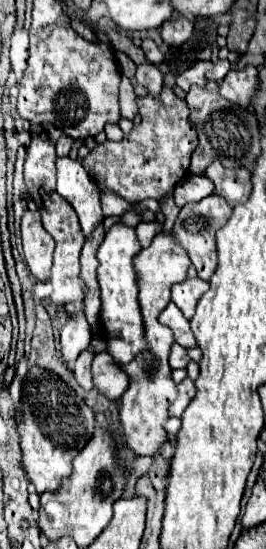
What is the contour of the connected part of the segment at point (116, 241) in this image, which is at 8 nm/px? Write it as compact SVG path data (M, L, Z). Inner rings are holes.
M115 223L109 229L109 233L105 235L97 251L97 259L99 259L97 281L101 287L99 321L105 331L107 353L119 365L129 363L143 349L143 319L141 319L141 311L137 303L137 283L135 283L135 269L133 269L133 257L139 251L141 247L135 237L135 231L121 223Z

